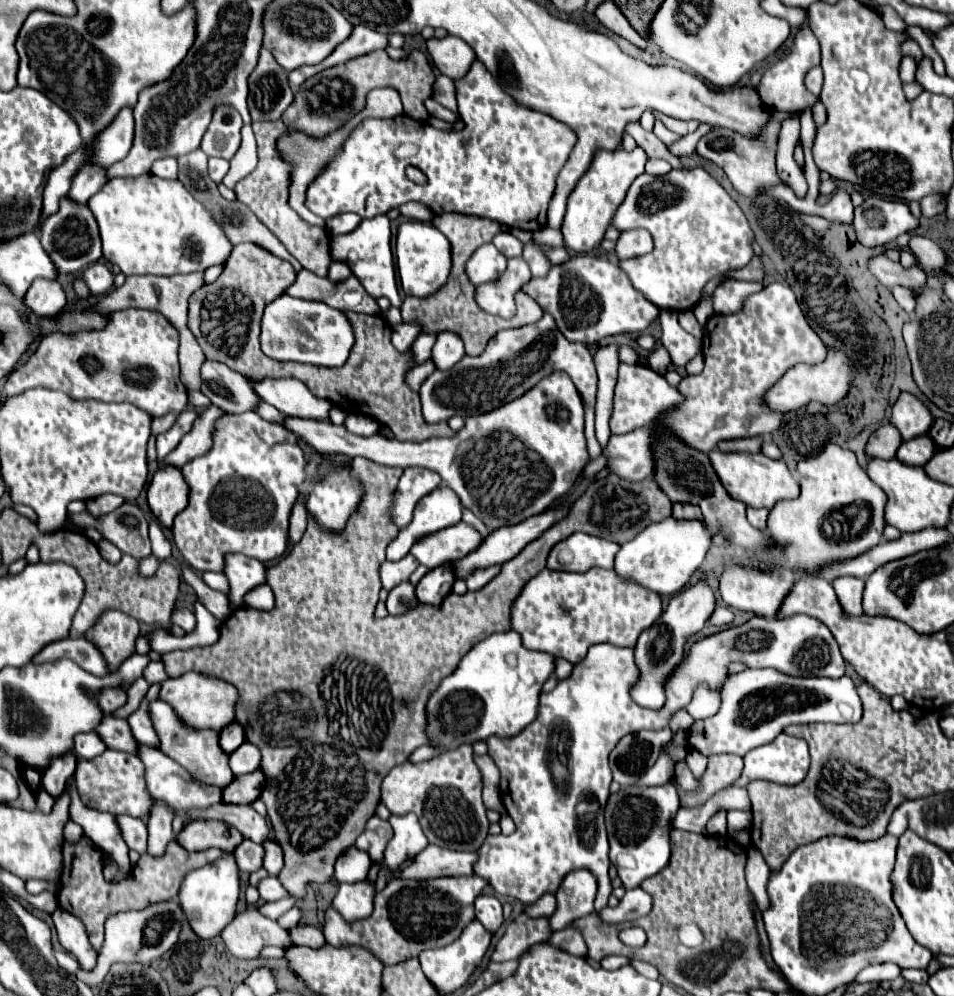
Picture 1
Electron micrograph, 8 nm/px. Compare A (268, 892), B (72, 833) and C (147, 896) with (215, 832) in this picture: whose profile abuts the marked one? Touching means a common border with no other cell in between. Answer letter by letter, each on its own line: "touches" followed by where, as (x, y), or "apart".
A: apart
B: apart
C: touches (199, 850)

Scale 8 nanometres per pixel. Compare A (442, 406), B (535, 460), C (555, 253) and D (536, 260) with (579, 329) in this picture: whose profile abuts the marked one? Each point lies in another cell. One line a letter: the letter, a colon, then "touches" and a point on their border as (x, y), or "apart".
A: touches (561, 332)
B: apart
C: touches (561, 262)
D: touches (543, 276)

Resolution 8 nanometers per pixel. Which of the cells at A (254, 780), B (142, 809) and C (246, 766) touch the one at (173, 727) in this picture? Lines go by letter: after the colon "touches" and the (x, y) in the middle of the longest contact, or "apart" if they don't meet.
A: touches (230, 783)
B: apart
C: touches (230, 765)

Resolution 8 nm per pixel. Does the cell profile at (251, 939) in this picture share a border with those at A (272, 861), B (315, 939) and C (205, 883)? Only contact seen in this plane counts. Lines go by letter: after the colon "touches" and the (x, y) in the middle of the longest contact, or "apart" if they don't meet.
A: apart
B: touches (290, 937)
C: touches (226, 925)

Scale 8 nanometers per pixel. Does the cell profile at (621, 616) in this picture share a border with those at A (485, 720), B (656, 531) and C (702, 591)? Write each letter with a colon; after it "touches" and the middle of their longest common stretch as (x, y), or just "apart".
A: touches (531, 648)
B: touches (636, 582)
C: touches (647, 628)

